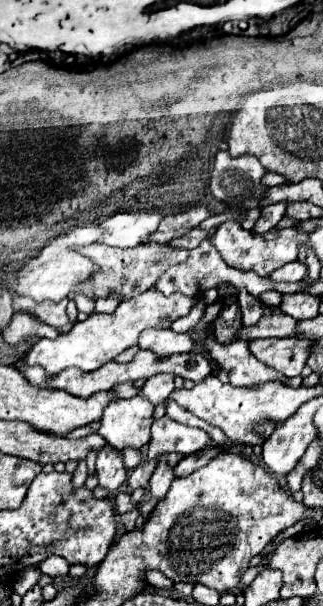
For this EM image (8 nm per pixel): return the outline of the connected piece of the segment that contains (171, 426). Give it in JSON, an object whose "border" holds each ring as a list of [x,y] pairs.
{"border":[[[163,416],[161,420],[155,420],[151,426],[151,442],[147,448],[147,460],[153,460],[165,452],[187,456],[205,448],[209,440],[211,438],[205,430],[183,426]]]}

